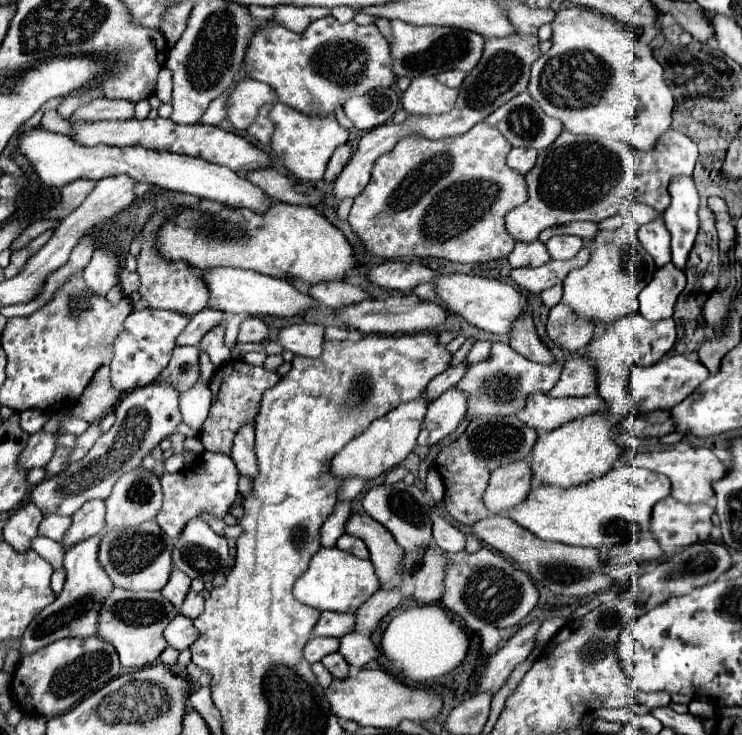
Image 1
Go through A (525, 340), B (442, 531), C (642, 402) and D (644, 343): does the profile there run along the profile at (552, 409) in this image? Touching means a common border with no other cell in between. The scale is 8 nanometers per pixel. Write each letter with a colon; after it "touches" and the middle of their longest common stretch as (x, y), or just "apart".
A: apart
B: apart
C: apart
D: touches (603, 400)

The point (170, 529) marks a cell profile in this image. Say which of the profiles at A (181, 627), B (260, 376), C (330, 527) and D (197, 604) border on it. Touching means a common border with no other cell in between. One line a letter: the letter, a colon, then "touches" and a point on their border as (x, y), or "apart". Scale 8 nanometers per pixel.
A: apart
B: touches (217, 452)
C: apart
D: apart

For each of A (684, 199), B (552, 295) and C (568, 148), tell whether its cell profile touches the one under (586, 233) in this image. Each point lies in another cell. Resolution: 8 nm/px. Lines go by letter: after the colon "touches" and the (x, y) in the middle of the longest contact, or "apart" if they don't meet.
A: apart
B: apart
C: touches (566, 223)

